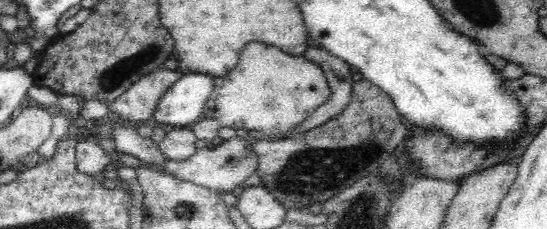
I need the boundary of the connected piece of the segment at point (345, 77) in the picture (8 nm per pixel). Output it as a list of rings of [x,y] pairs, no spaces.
[[[313,47],[306,48],[306,52],[303,55],[306,57],[306,60],[314,62],[314,64],[322,69],[322,73],[324,73],[326,81],[328,81],[330,98],[311,116],[308,116],[302,124],[298,124],[297,128],[289,131],[287,138],[294,136],[294,134],[302,134],[302,132],[314,130],[314,128],[323,125],[326,121],[333,120],[346,109],[352,95],[353,74],[346,67],[344,60],[330,54],[324,49]]]

